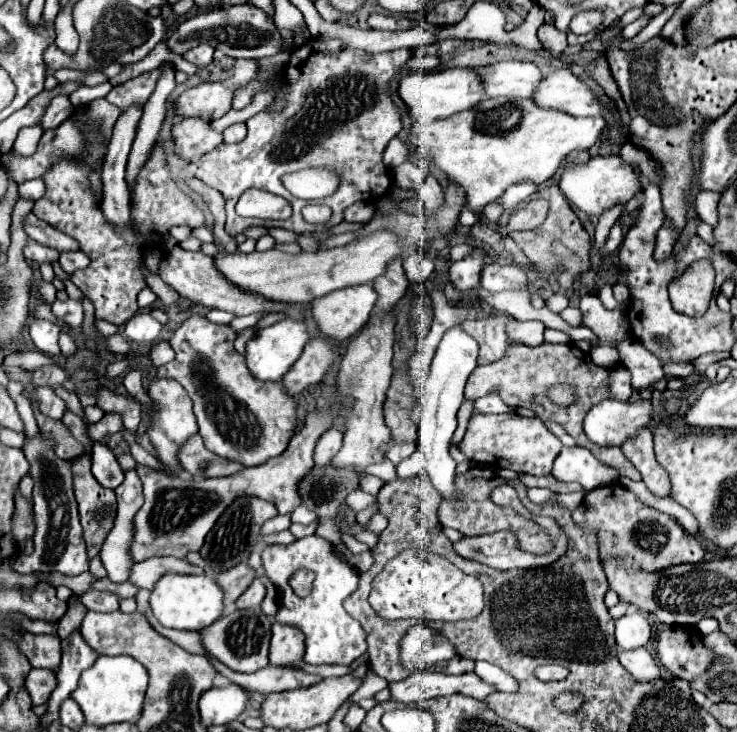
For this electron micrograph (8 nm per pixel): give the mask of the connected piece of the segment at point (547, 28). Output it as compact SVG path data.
M543 24L537 32L541 44L545 50L549 52L555 52L555 54L561 54L565 48L567 48L567 34L557 30L553 24Z

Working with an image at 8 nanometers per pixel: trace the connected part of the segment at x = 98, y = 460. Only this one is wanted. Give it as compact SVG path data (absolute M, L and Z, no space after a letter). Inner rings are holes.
M95 442L91 450L91 462L93 462L91 472L101 486L117 488L123 482L123 470L117 462L115 452L109 446Z

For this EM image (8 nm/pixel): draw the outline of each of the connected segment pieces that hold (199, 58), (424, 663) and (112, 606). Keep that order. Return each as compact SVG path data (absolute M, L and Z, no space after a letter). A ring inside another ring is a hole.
M200 44L193 50L189 50L187 54L183 54L183 58L197 66L207 66L213 60L214 51L215 49L210 44Z
M415 624L401 640L401 660L409 670L429 670L437 660L449 660L455 650L437 630Z
M89 590L81 596L81 602L87 610L95 610L95 612L115 612L115 610L119 610L119 598L111 592Z

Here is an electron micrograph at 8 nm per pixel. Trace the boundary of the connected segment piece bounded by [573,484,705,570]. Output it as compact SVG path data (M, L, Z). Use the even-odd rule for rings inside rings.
M621 484L589 490L579 508L573 512L573 520L577 524L597 528L601 558L619 556L627 568L663 570L673 564L701 562L705 556L705 548L673 516L643 504L631 490Z

